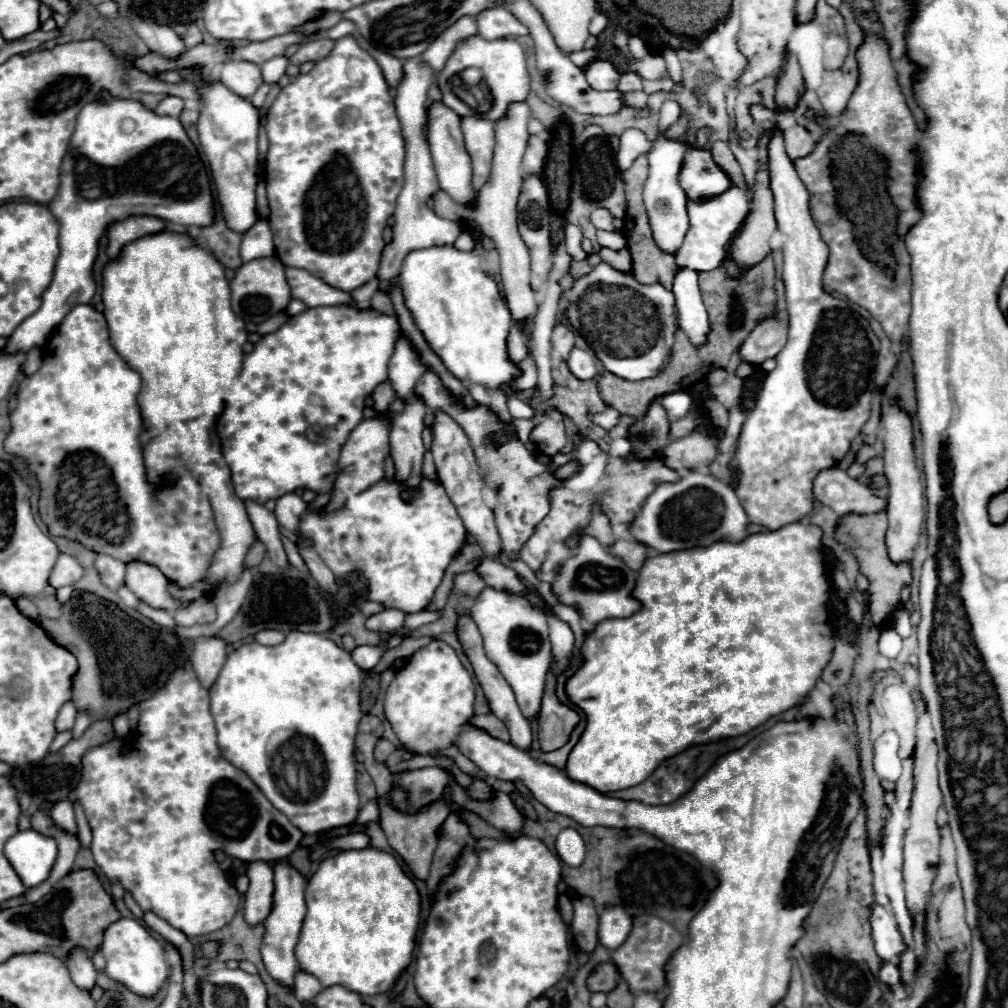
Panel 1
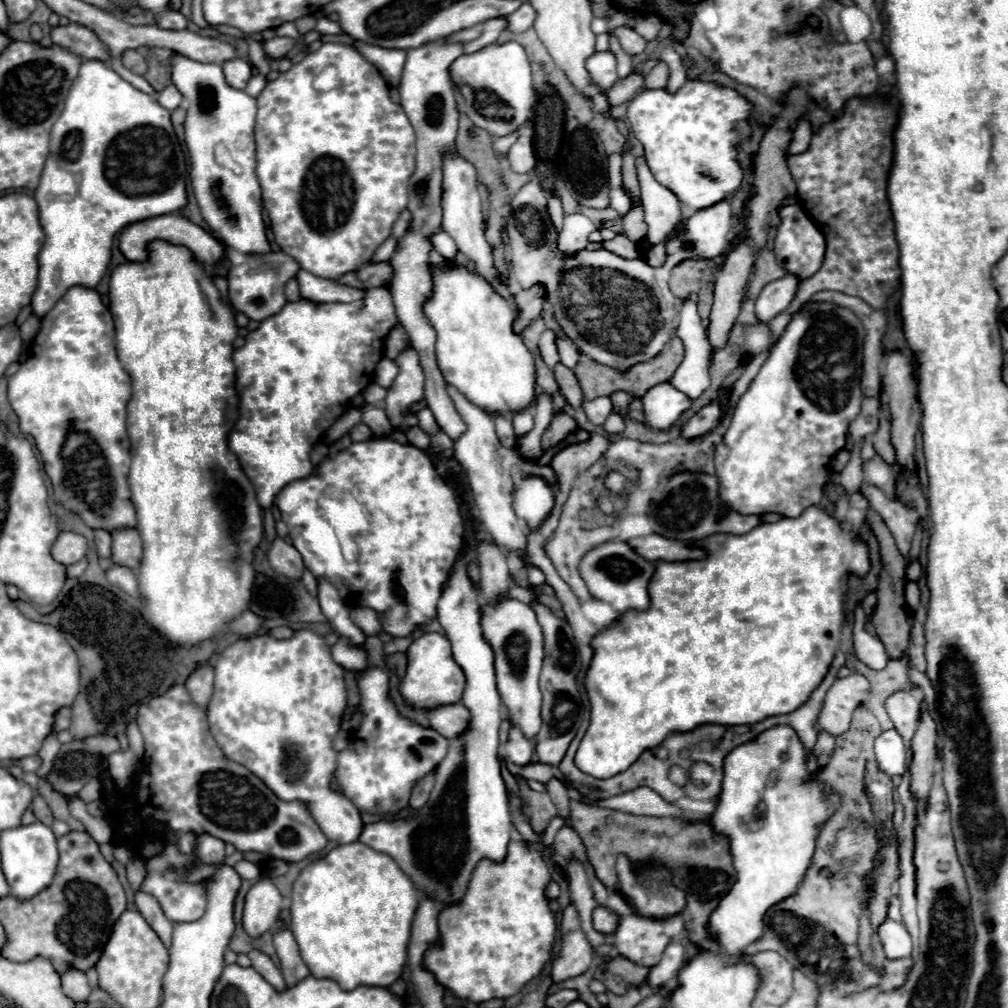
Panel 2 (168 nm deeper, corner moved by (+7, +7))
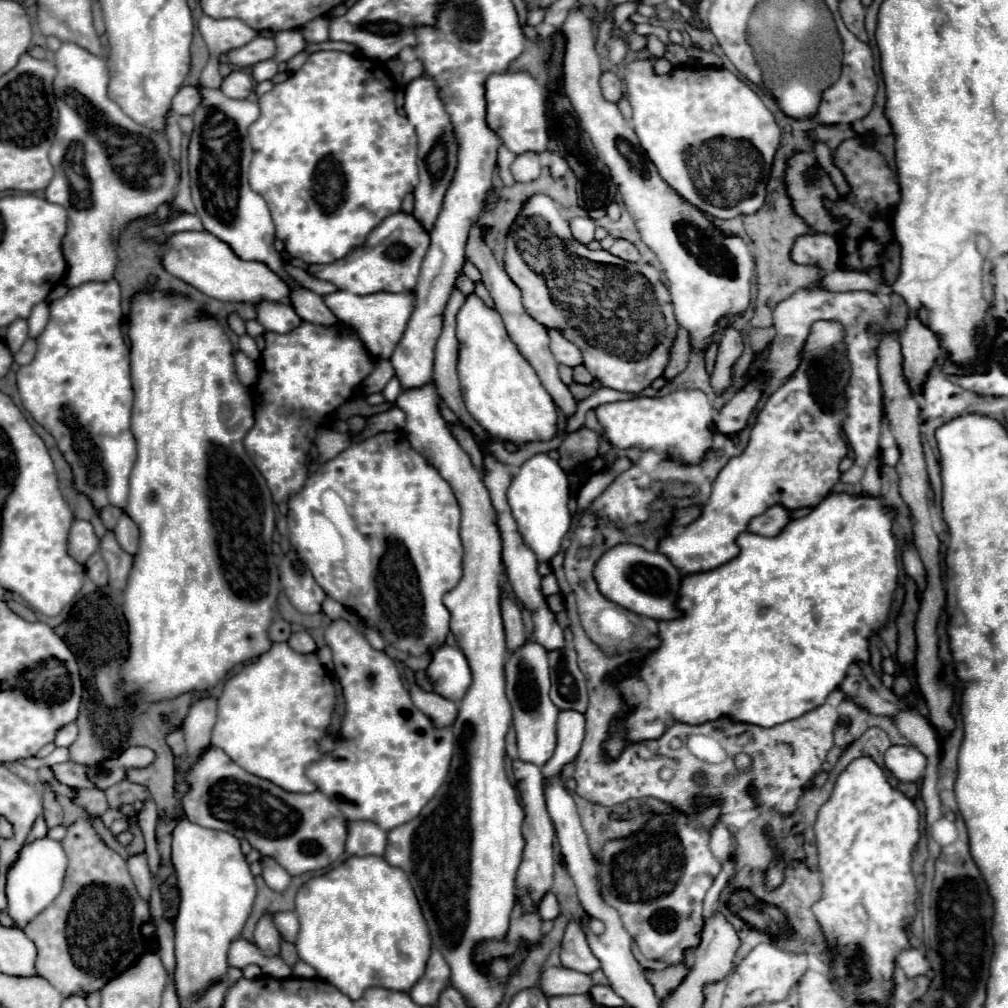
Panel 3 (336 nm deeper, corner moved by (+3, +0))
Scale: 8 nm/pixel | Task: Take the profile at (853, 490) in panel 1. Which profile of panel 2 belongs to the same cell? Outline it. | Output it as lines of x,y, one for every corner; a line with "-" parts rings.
862,485
858,491
868,499
870,507
884,519
884,523
888,525
888,529
892,531
892,535
898,543
898,549
906,555
910,549
910,541
912,541
916,525
912,525
908,521
908,509
904,507
904,503
900,503
896,499
888,499
874,485

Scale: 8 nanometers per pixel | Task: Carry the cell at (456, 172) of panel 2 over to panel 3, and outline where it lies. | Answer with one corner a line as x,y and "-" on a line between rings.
480,222
472,224
472,232
470,232
470,236
468,236
468,246
466,246
466,256
468,256
468,260
482,272
482,284
488,288
490,296
494,298
496,310
498,310
498,314
502,316
502,320
504,320
504,324
506,324
506,330
508,330
512,342
518,346
520,354
522,354
522,356
530,362
530,366
536,370
536,374
538,374
542,386
544,386
546,392
552,396
554,404
562,410
562,414
564,414
566,418
572,418
574,412
576,412
576,408
578,408
578,402
574,400
572,392
568,390
568,386
566,386
566,384
560,380
560,376
558,376
558,364
556,364
556,360
554,360
554,356
552,356
552,352
550,352
550,348
548,348
548,332
546,332
546,328
544,328
540,322
536,322
532,316
526,314
526,310
524,310
524,306
522,306
522,298
520,298
518,286
512,284
510,276
508,276
508,274
504,272
504,268
494,260
492,250
484,244
484,240
482,240
482,224
480,224

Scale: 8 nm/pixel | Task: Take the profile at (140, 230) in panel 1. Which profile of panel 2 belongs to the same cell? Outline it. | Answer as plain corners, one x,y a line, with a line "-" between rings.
174,213
174,215
158,215
158,217
150,217
150,219
144,219
144,221
136,221
132,225
126,225
124,231
120,233
120,251
122,255
128,259
128,261
144,261
146,259
146,245
154,239
164,239
164,241
170,241
174,245
184,245
188,247
194,257
204,263
204,265
212,265
212,263
218,263
222,257
224,257
224,245
214,239
210,233
206,233
202,227
198,227
196,223
188,221
186,217

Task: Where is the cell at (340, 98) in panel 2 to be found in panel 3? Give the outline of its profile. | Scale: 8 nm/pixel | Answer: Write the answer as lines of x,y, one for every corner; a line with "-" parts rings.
320,50
310,54
306,64
294,72
288,80
276,84
270,92
262,94
258,100
260,106
260,118
250,126
250,144
254,150
252,164
250,164
250,188
258,192
272,214
274,226
276,226
276,238
280,238
286,246
286,252
292,258
300,258
308,264
330,264
332,260
344,258
354,246
360,246
366,236
380,224
384,218
392,216
392,212
398,212
402,206
402,200
408,192
412,192
418,184
418,166
416,166
416,150
418,140
412,124
406,116
400,116
394,104
394,78
386,64
378,60
368,60
366,56
352,56
346,52
336,50

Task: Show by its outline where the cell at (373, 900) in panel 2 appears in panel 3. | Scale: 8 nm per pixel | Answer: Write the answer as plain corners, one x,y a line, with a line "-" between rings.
350,856
330,872
308,880
296,896
296,914
300,932
296,950
300,960
316,968
318,976
328,980
340,992
358,1000
366,988
382,986
390,990
410,990
426,970
430,956
430,936
418,900
404,870
390,866
382,856

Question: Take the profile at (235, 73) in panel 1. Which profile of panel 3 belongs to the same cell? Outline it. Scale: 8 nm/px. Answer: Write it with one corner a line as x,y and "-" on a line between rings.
234,70
222,82
222,92
228,98
248,98
254,88
254,78
244,70

